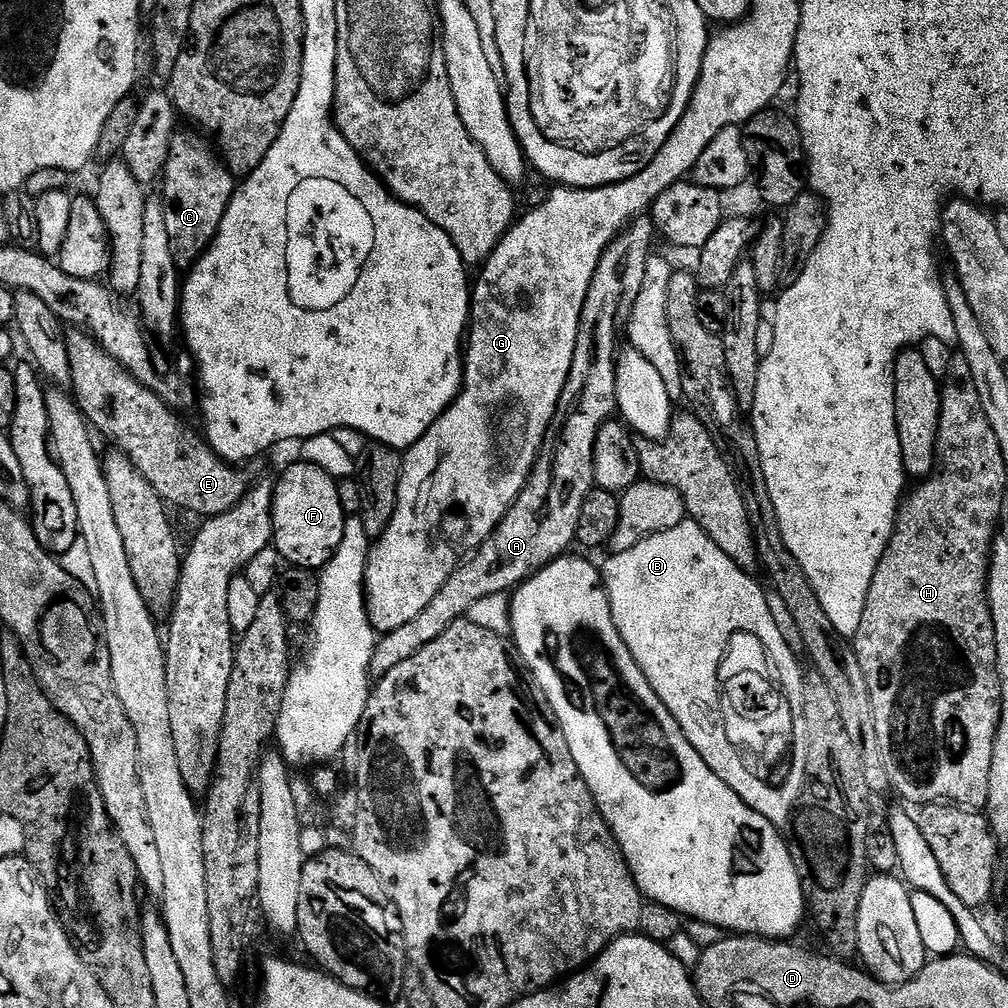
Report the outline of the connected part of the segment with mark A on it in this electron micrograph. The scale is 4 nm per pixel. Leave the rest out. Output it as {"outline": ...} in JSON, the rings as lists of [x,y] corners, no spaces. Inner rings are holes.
{"outline":[[[637,218],[617,236],[616,241],[604,251],[598,262],[598,270],[594,270],[594,278],[590,282],[590,290],[586,294],[586,302],[582,306],[582,318],[578,326],[578,342],[574,350],[574,362],[570,362],[570,374],[566,386],[562,390],[562,398],[556,407],[556,416],[548,428],[548,436],[544,439],[544,447],[540,449],[540,458],[536,468],[528,479],[528,484],[522,494],[514,502],[514,506],[502,518],[499,526],[492,531],[491,538],[476,549],[457,567],[456,571],[434,594],[430,606],[418,614],[406,626],[398,626],[398,630],[383,633],[376,641],[373,650],[371,675],[379,678],[390,674],[398,662],[406,662],[422,646],[434,642],[456,620],[467,617],[470,606],[482,598],[490,598],[490,594],[511,593],[513,589],[535,576],[552,560],[559,560],[569,551],[568,547],[576,544],[578,518],[582,514],[582,506],[592,493],[596,479],[594,478],[594,448],[598,432],[605,422],[617,415],[616,406],[616,358],[622,344],[622,325],[630,318],[634,310],[634,302],[638,302],[638,294],[642,290],[642,282],[646,279],[646,266],[650,259],[654,225],[651,219]]]}

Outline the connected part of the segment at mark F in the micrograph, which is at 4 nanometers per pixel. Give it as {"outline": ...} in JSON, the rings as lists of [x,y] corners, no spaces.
{"outline":[[[305,462],[292,464],[280,476],[280,481],[275,481],[272,494],[272,544],[277,556],[285,565],[294,568],[323,569],[338,550],[342,542],[343,528],[346,515],[342,504],[339,502],[338,480],[322,470],[317,465]]]}

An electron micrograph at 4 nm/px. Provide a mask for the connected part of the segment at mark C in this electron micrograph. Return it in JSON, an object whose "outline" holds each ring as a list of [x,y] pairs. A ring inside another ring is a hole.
{"outline":[[[177,131],[162,177],[166,232],[170,234],[170,250],[180,270],[191,268],[212,244],[232,200],[232,193],[238,187],[213,145],[203,135],[192,132]]]}

